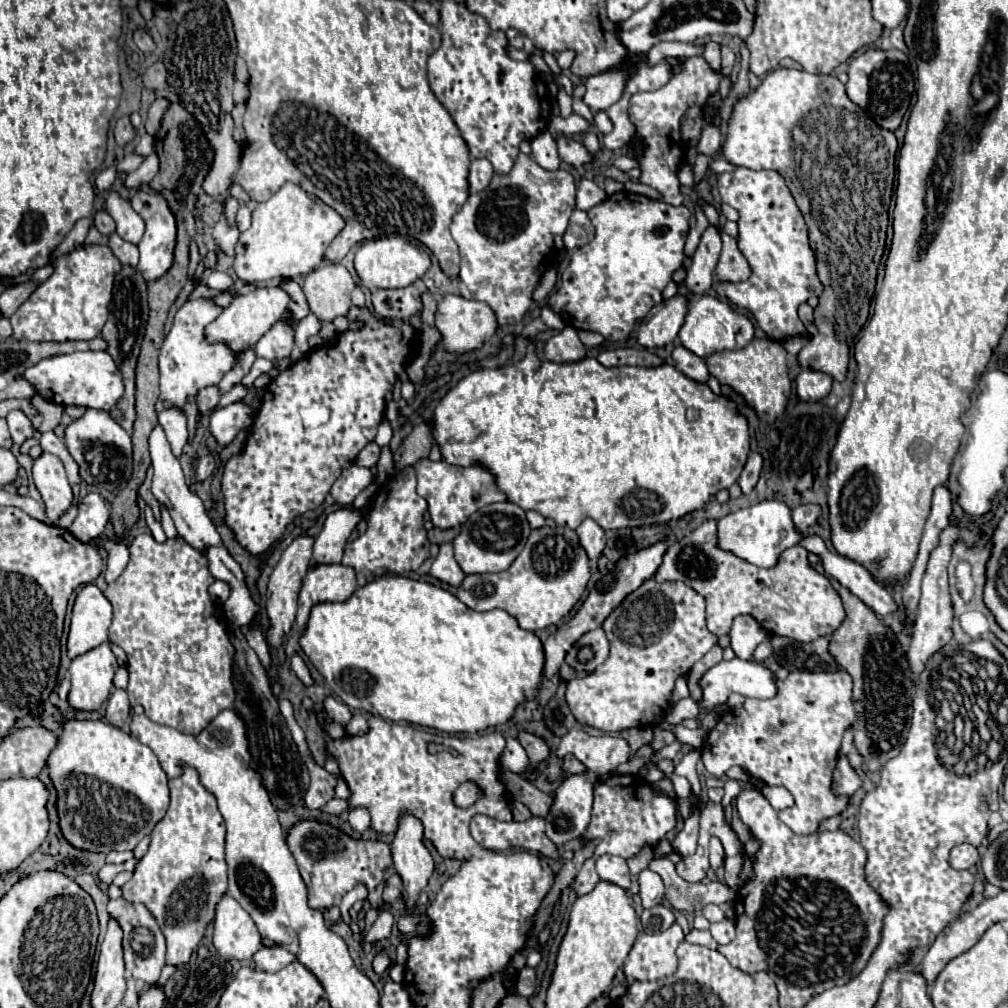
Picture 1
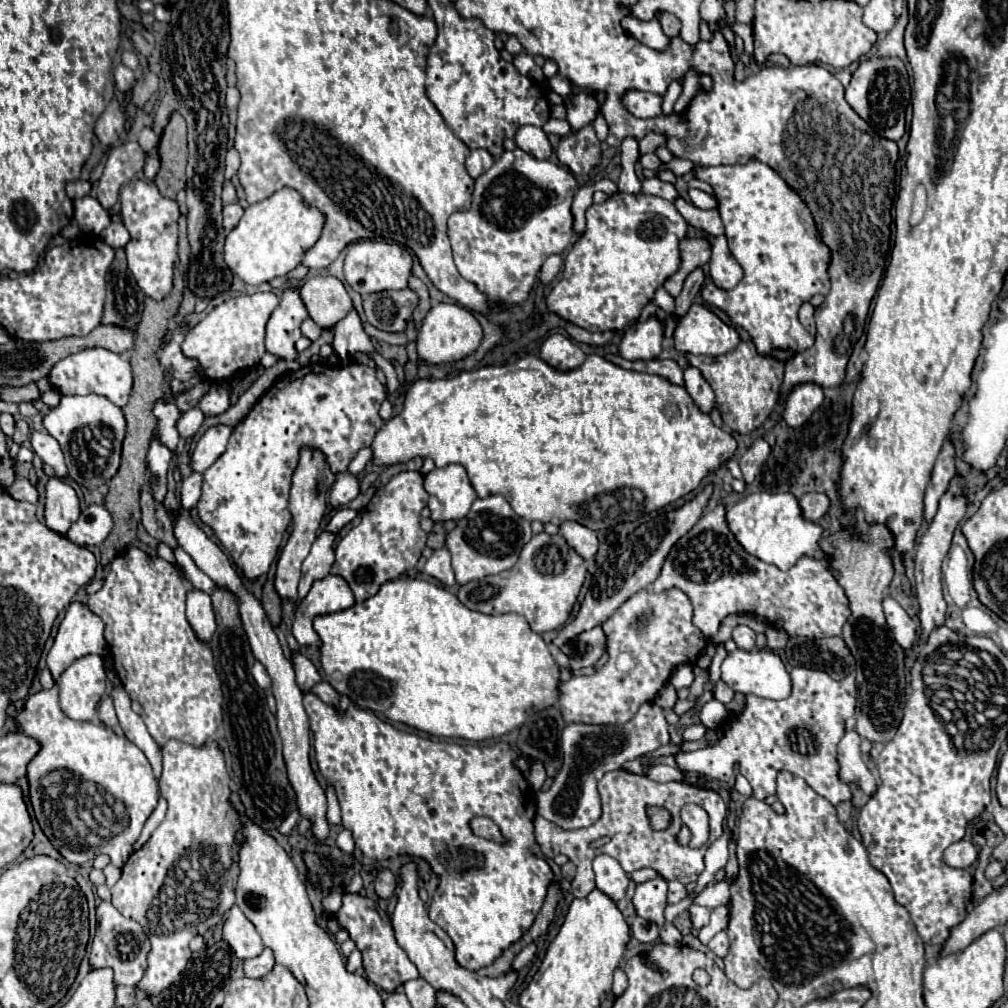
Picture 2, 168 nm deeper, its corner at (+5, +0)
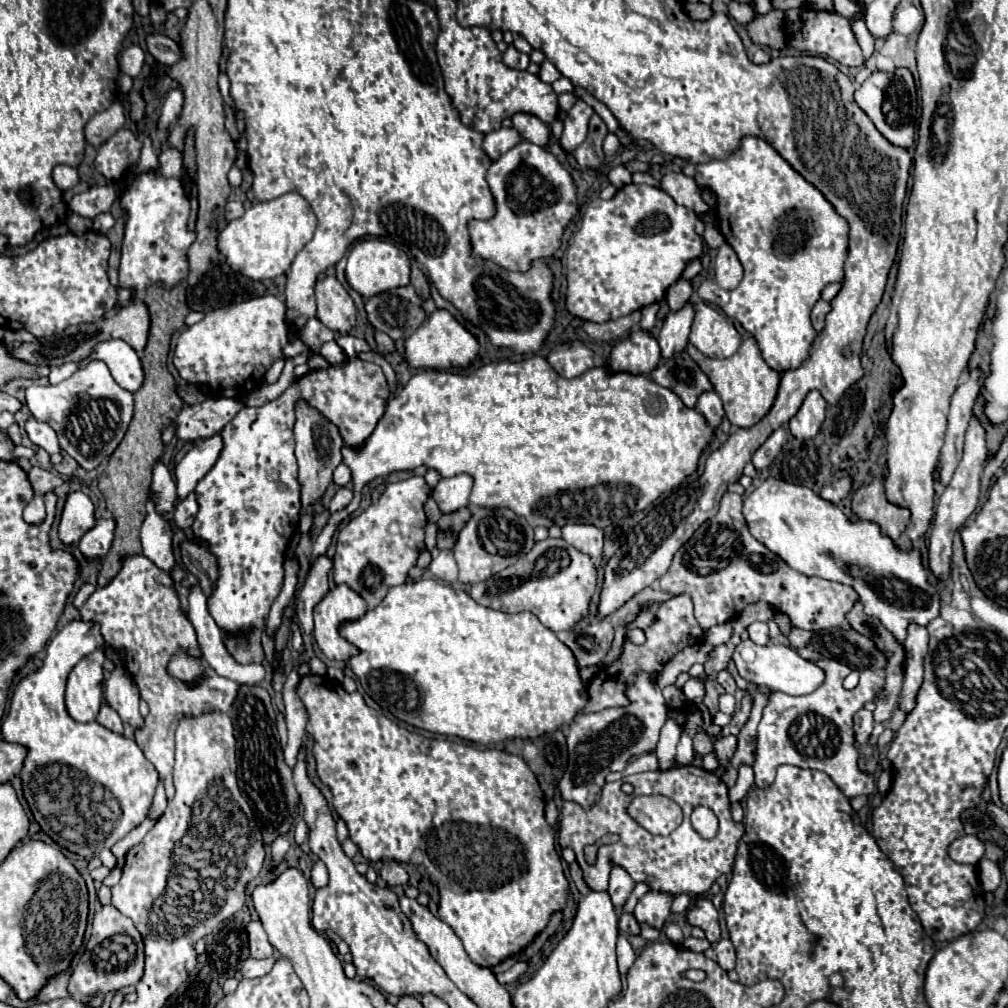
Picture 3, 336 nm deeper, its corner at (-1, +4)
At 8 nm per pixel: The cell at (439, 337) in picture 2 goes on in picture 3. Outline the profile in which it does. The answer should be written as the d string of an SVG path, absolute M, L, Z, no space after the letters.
M434 310L426 324L422 324L404 344L406 350L406 360L410 366L414 368L438 368L438 370L446 370L450 366L468 366L476 354L478 354L478 340L474 338L472 332L468 332L456 318L452 312L448 310Z

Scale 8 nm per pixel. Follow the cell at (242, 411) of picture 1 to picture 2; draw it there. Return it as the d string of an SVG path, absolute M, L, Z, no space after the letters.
M212 426L210 430L206 430L190 456L190 470L202 474L206 468L210 468L226 450L230 432L230 426Z

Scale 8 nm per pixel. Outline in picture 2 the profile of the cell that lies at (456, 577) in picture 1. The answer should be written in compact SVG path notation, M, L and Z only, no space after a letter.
M446 548L434 550L434 554L428 558L428 562L424 566L424 572L428 576L440 580L444 586L454 586L456 584L452 566L450 566L450 552Z

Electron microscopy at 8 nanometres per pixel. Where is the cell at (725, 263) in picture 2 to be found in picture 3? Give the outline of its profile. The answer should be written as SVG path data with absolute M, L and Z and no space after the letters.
M724 242L718 248L716 260L714 260L714 272L716 272L716 282L724 290L732 290L742 282L744 268L742 268L736 252L732 250L732 246L728 242Z

